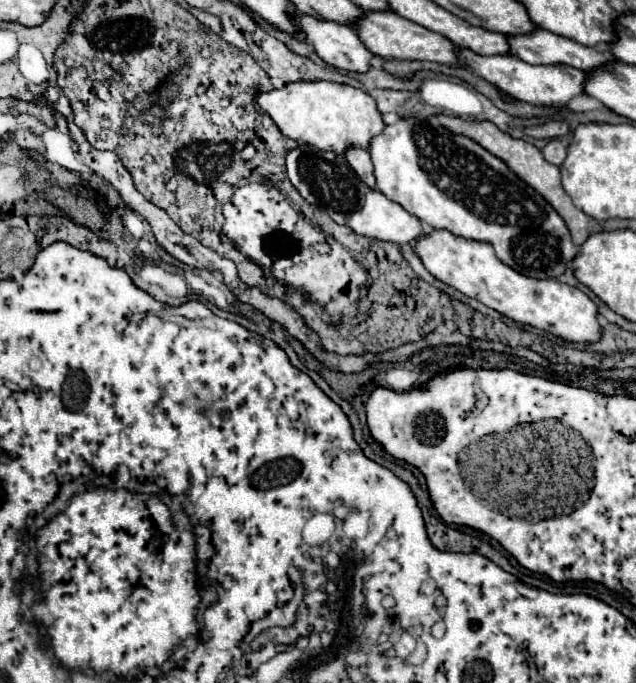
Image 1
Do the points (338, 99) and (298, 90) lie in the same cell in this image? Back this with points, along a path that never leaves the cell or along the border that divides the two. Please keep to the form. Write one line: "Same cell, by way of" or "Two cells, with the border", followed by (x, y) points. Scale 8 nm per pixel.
Same cell, by way of (318, 100)

